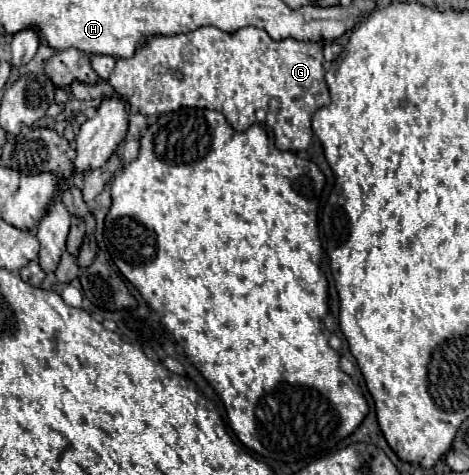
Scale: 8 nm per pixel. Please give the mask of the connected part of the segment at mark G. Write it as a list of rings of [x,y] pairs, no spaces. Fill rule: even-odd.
[[[199,27],[173,37],[155,35],[129,59],[117,59],[117,67],[109,77],[111,87],[121,93],[133,109],[143,115],[165,115],[180,107],[205,107],[221,111],[235,131],[245,131],[253,123],[261,123],[275,133],[275,145],[281,151],[303,151],[311,145],[311,117],[317,109],[329,105],[329,89],[325,85],[323,43],[281,39],[273,41],[263,29],[243,27],[235,33],[225,33],[217,27]]]

